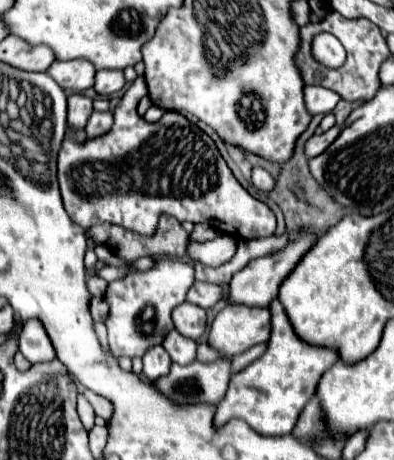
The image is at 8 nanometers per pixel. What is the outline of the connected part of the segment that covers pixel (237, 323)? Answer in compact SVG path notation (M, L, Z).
M224 307L208 335L208 343L222 359L232 359L254 347L256 343L268 341L270 337L270 313L260 307Z

